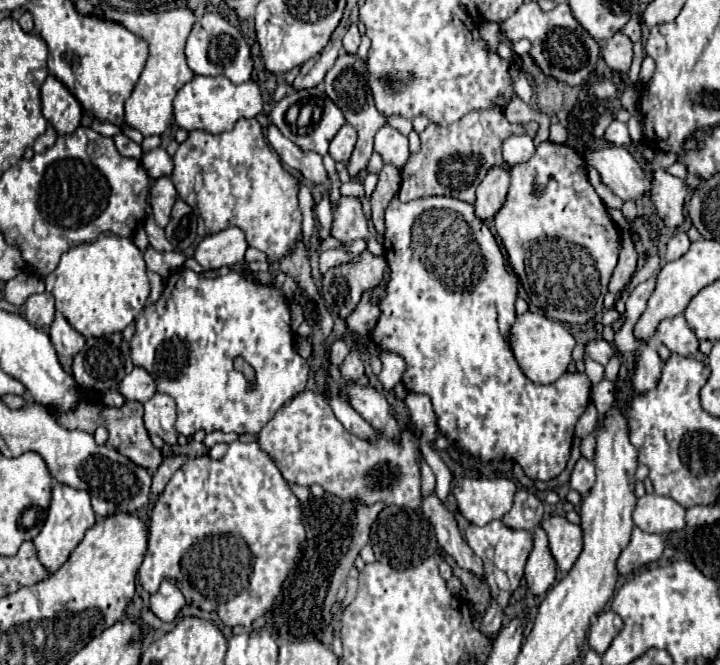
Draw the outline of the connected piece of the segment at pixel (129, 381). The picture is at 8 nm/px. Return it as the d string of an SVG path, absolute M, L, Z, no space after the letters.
M134 368L128 376L122 378L122 382L116 388L126 400L136 400L136 402L146 402L156 394L156 384L144 368Z

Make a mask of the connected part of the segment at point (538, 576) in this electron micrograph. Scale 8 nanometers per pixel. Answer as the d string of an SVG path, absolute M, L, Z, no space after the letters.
M542 528L534 530L534 548L526 562L526 582L534 596L542 596L556 580L556 562L548 550L548 536Z

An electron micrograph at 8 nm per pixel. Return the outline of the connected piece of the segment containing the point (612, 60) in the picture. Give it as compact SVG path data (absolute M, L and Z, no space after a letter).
M616 32L610 40L606 40L606 48L602 56L612 70L626 74L632 64L632 40Z

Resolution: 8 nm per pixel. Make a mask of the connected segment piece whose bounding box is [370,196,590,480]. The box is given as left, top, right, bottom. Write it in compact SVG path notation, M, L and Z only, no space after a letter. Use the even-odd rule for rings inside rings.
M430 196L430 198L420 198L420 200L410 200L410 202L400 202L398 198L394 198L388 208L386 208L386 232L384 232L384 258L390 266L390 282L386 286L386 294L378 300L378 308L380 308L380 316L378 322L372 330L372 342L384 350L384 352L394 352L398 356L404 358L406 362L406 370L402 376L402 384L416 394L426 394L432 400L432 408L434 408L434 416L436 416L436 424L438 430L456 442L456 446L470 454L476 456L480 462L492 462L492 460L502 460L502 458L510 458L514 462L518 462L522 466L522 470L526 472L528 478L532 480L552 480L556 478L564 468L566 462L570 458L570 446L572 446L572 438L574 438L574 426L580 418L580 414L586 410L588 402L590 402L590 382L586 378L586 374L580 372L566 372L564 376L560 376L552 386L536 386L534 382L530 382L522 370L518 368L510 344L508 344L508 336L510 336L510 328L516 320L516 312L514 312L514 302L516 302L516 294L518 294L518 278L514 278L512 274L508 274L506 270L506 260L496 244L496 238L492 236L490 228L476 218L474 214L474 206L456 198L446 198L446 196ZM402 298L408 302L410 310L402 310Z

